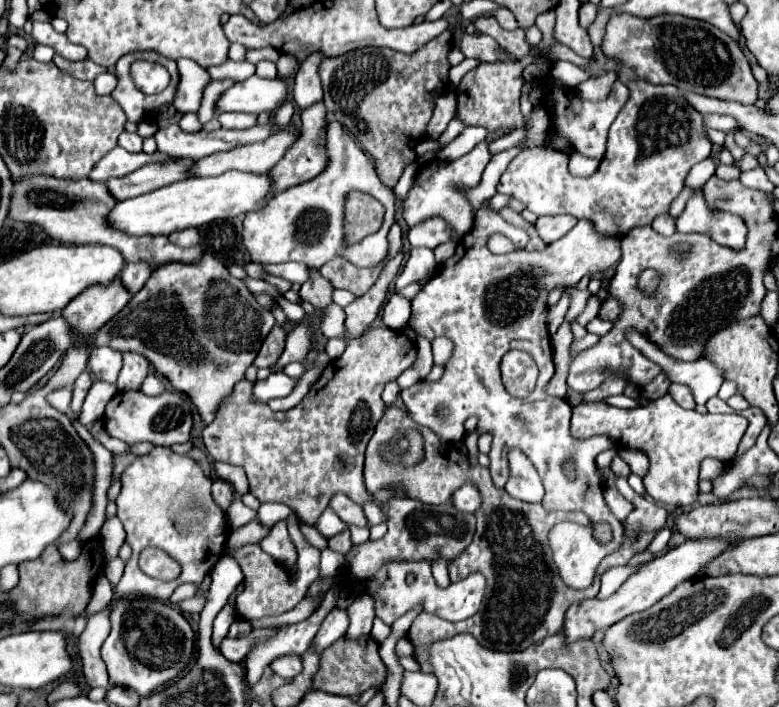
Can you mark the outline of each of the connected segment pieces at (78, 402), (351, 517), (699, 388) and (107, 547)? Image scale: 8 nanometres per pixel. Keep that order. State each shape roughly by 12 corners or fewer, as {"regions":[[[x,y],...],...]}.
{"regions":[[[88,370],[74,382],[74,398],[70,408],[74,420],[80,416],[92,378]],[[346,494],[332,496],[330,506],[348,526],[368,524],[362,506]],[[636,332],[628,340],[660,364],[670,382],[690,386],[696,404],[718,394],[724,370],[712,360],[666,358]],[[112,516],[100,536],[106,562],[118,556],[124,544],[122,522]]]}

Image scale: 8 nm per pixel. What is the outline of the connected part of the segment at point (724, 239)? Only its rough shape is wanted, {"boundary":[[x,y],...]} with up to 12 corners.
{"boundary":[[702,194],[676,218],[678,232],[706,232],[714,242],[744,248],[740,216],[710,210]]}

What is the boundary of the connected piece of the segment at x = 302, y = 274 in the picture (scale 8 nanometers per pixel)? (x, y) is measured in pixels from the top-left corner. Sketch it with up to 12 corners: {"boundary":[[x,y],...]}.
{"boundary":[[288,262],[266,266],[272,276],[304,284],[310,278],[308,266]]}

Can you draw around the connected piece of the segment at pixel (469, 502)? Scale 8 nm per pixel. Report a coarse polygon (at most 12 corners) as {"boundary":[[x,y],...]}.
{"boundary":[[472,482],[452,496],[458,510],[474,514],[482,496]]}

